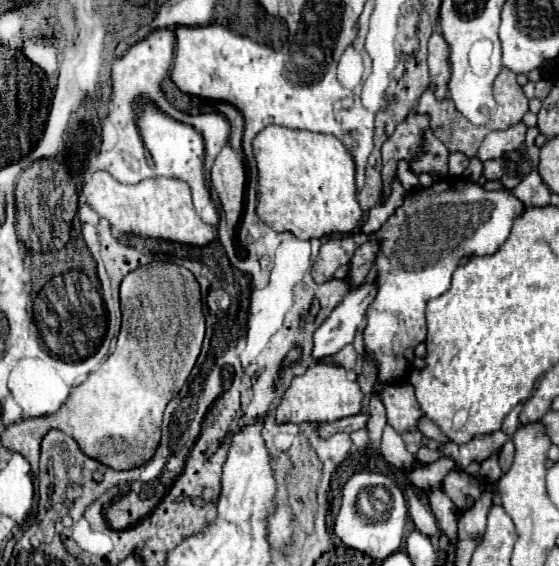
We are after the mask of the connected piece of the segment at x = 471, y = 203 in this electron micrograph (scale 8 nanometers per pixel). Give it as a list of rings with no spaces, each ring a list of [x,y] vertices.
[[[463,178],[441,180],[437,188],[411,192],[391,214],[383,228],[371,236],[359,232],[329,238],[313,264],[315,282],[327,282],[335,270],[349,262],[353,252],[367,240],[381,240],[381,254],[389,260],[391,276],[383,276],[377,256],[379,292],[367,310],[367,328],[363,332],[365,350],[379,366],[379,382],[399,382],[413,364],[413,350],[425,340],[425,306],[431,298],[447,292],[451,274],[463,256],[493,254],[509,236],[515,218],[523,214],[523,202],[511,190],[487,192]]]

